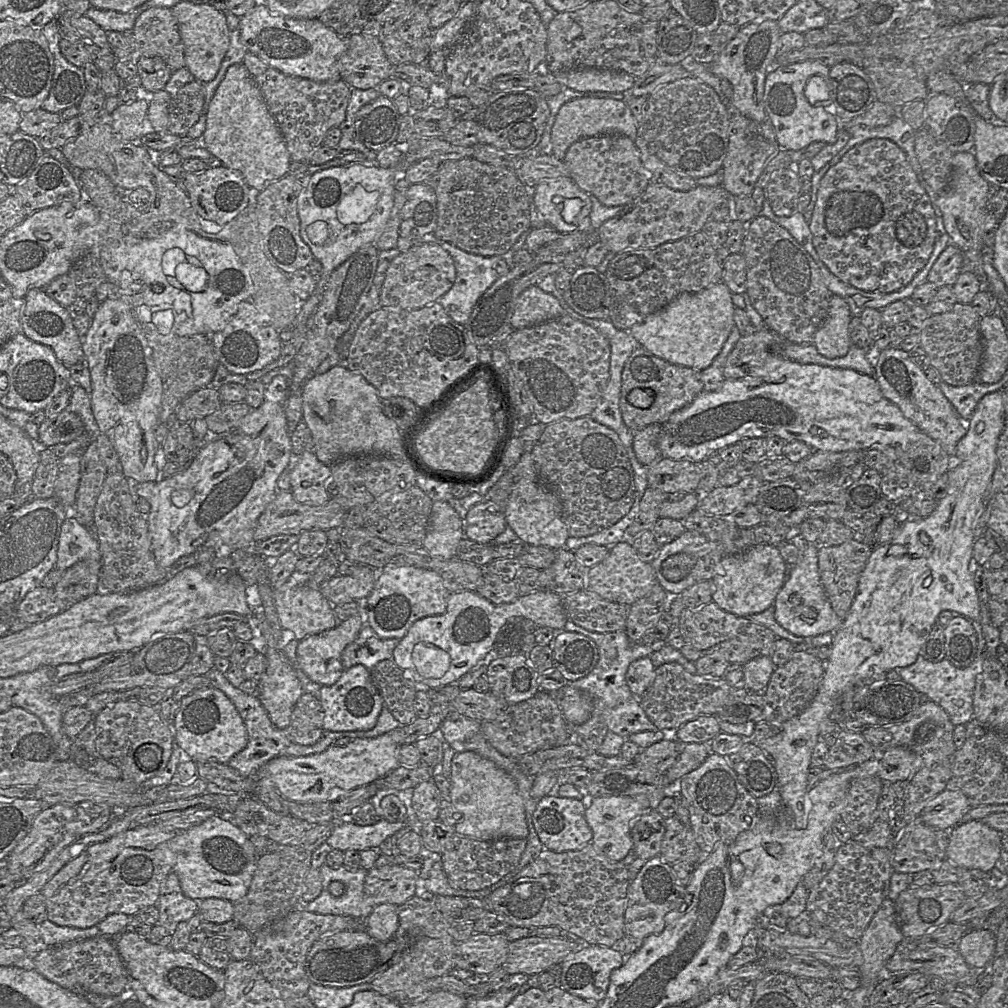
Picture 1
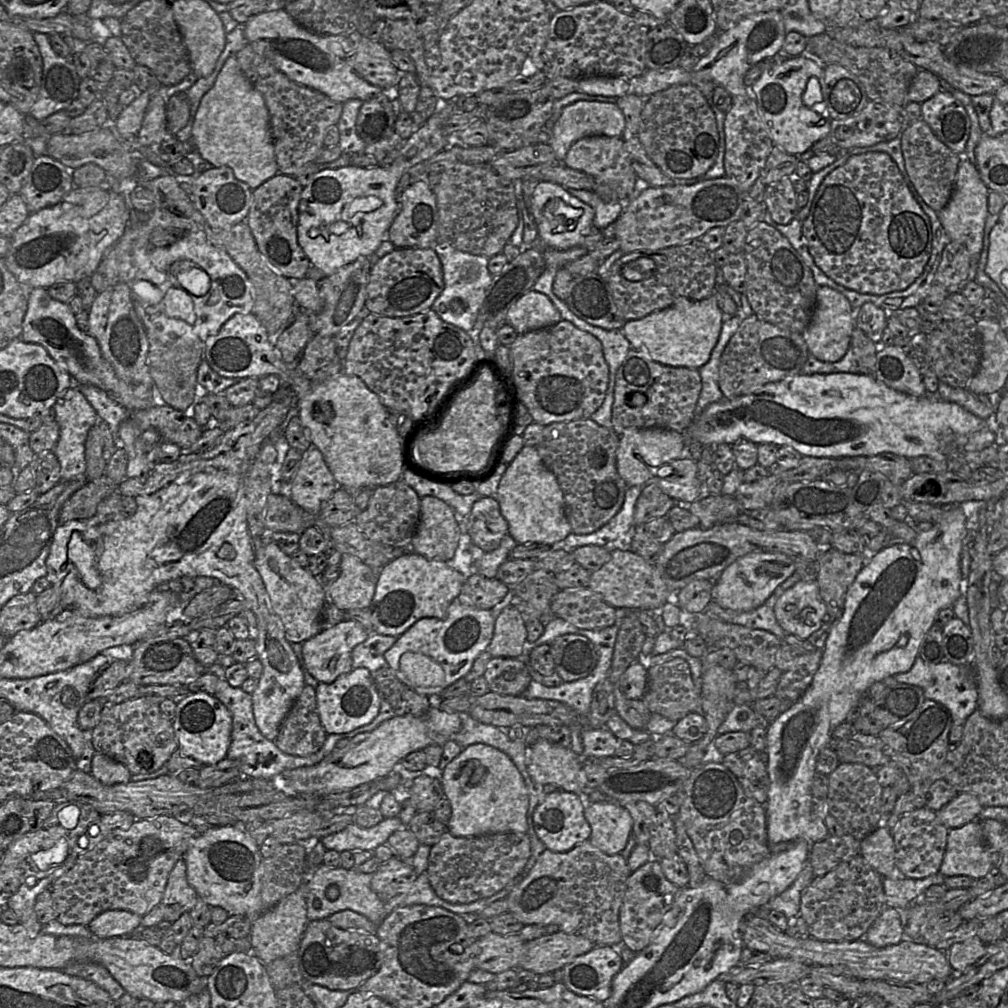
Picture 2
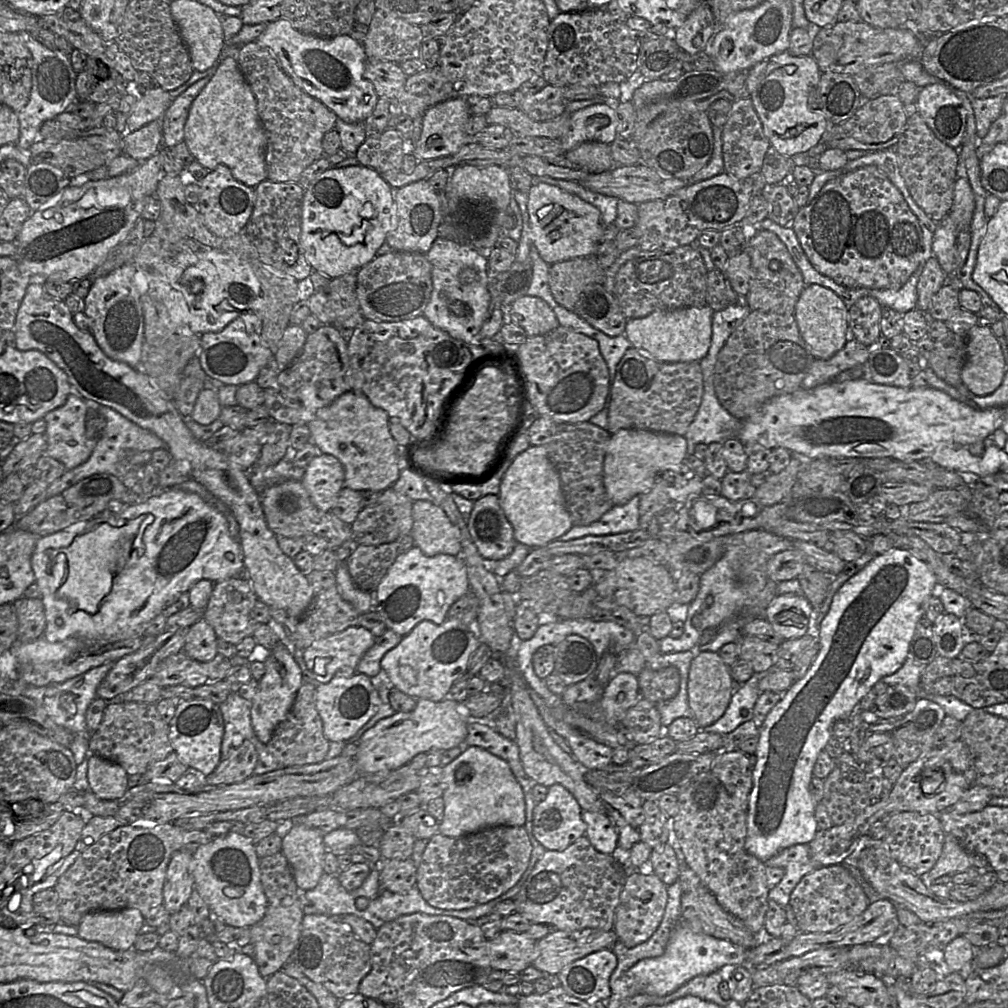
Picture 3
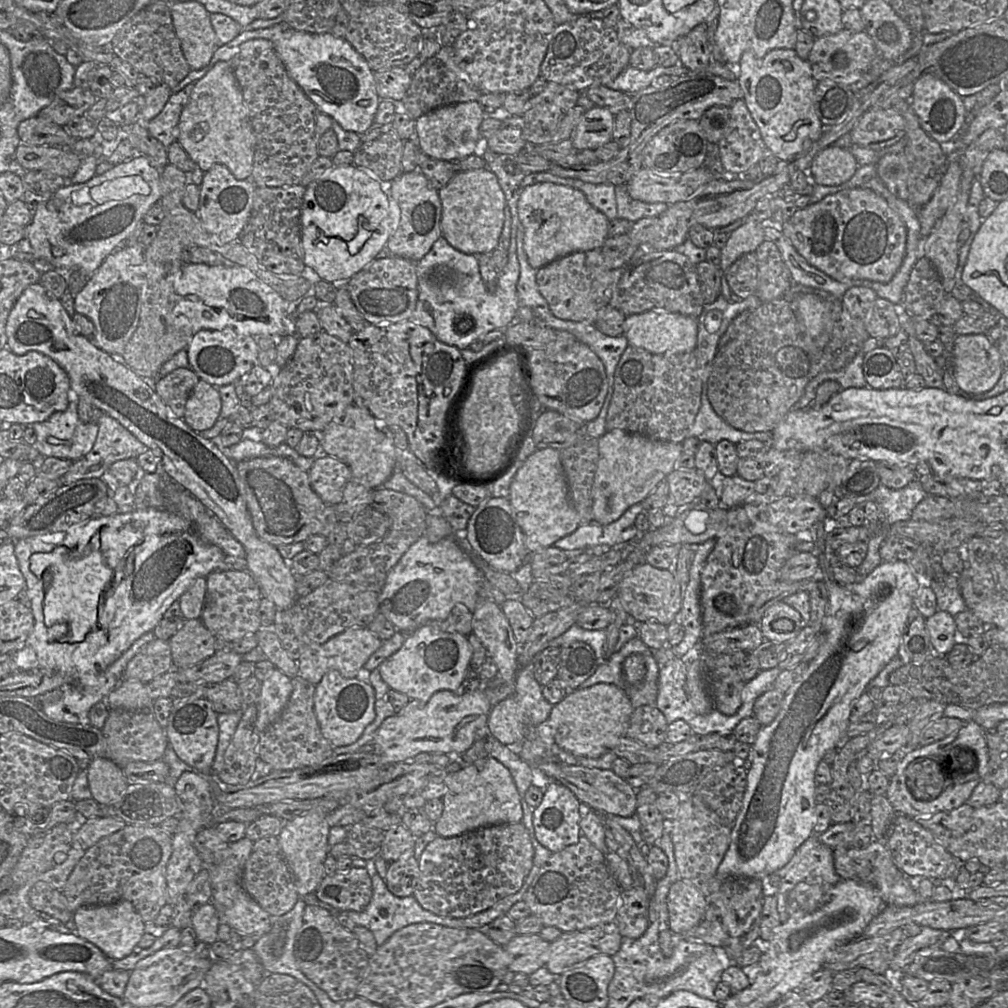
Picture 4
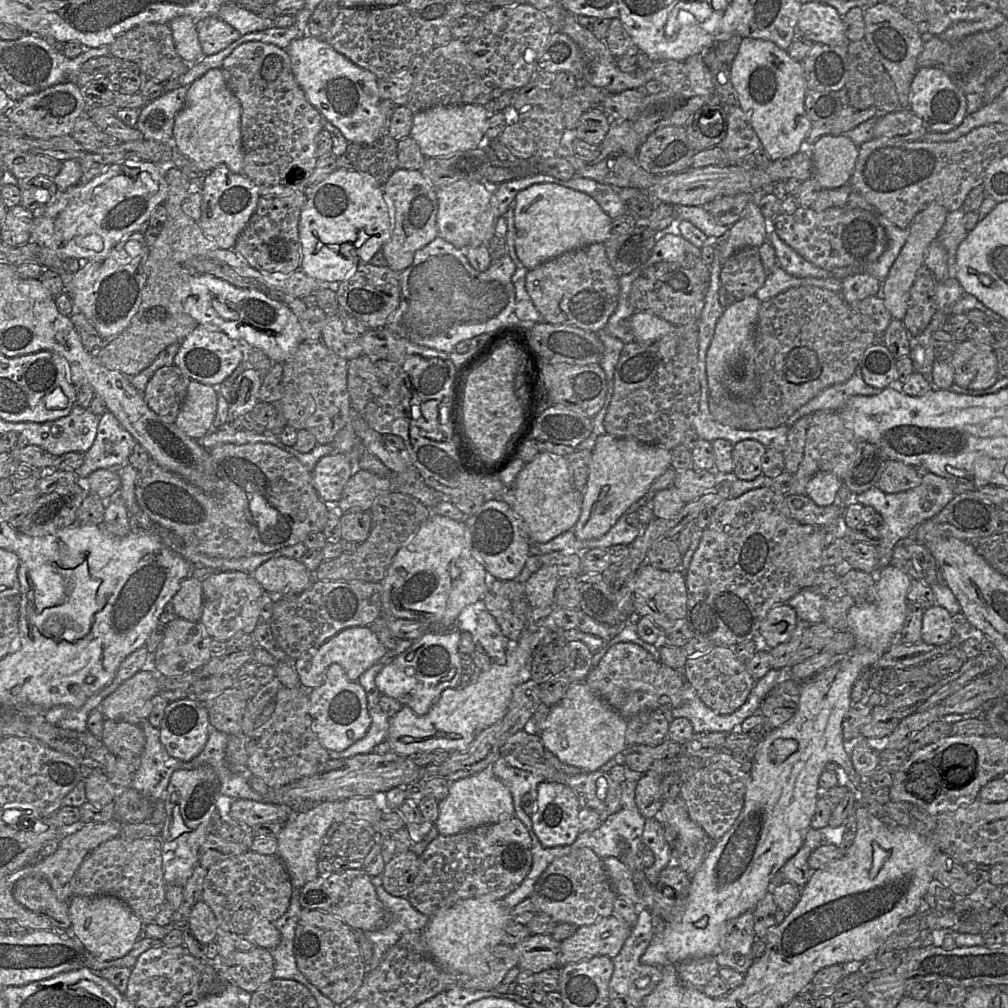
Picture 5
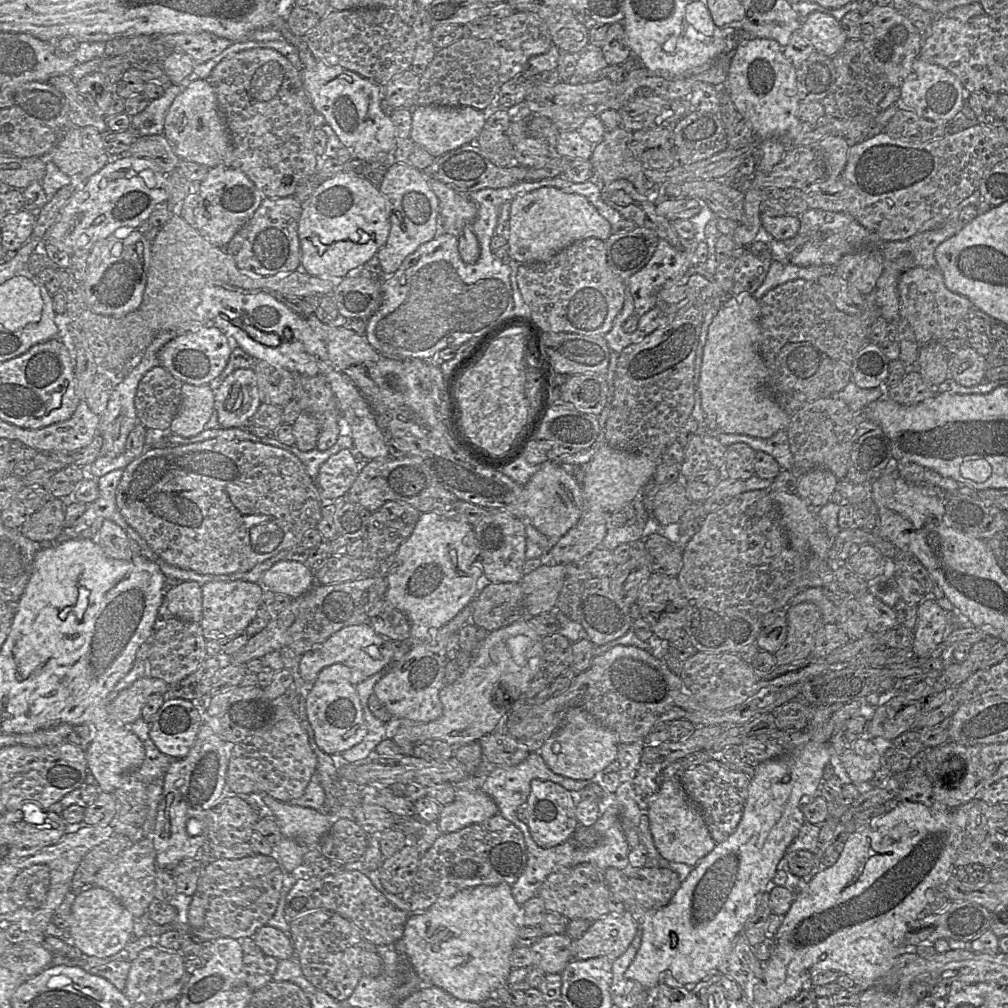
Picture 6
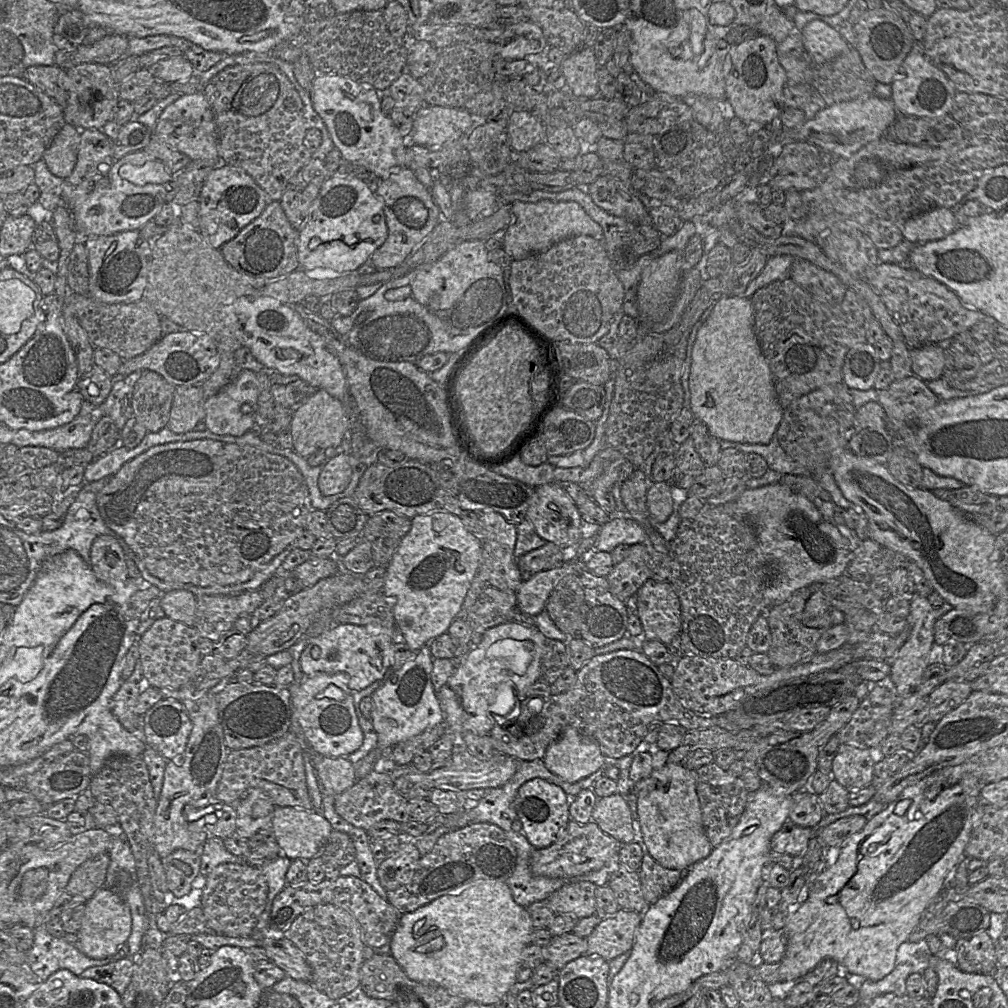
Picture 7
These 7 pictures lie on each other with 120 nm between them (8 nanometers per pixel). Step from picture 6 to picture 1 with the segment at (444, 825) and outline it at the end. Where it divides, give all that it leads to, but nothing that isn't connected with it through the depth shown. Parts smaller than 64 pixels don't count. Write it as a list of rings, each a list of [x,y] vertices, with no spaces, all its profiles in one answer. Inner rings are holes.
[[[471,751],[456,753],[451,764],[450,784],[457,835],[477,840],[528,837],[522,796],[514,780],[495,763]]]

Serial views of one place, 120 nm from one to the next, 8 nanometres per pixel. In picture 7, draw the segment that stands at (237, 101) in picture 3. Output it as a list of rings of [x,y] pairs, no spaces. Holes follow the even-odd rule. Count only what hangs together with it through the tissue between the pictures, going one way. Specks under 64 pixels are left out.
[[[202,91],[181,95],[168,105],[159,116],[153,135],[191,160],[219,160],[214,116]]]

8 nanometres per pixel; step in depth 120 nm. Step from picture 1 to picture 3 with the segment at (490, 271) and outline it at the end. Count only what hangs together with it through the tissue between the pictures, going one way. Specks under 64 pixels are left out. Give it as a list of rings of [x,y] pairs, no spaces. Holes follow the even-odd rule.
[[[437,237],[425,254],[431,263],[432,293],[422,315],[433,326],[447,332],[451,337],[470,344],[480,332],[490,304],[488,284],[492,281],[493,273],[488,267],[487,257],[464,242]],[[471,267],[477,272],[477,278],[470,284],[462,284],[459,279],[460,271]]]

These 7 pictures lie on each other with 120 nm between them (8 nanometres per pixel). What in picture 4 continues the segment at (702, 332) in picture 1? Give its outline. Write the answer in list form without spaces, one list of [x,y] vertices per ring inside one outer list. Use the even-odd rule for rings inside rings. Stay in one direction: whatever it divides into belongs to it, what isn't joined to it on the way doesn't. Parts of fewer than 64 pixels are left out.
[[[652,309],[640,314],[626,316],[623,335],[629,345],[644,349],[651,354],[680,354],[692,352],[697,345],[697,319],[664,309]]]

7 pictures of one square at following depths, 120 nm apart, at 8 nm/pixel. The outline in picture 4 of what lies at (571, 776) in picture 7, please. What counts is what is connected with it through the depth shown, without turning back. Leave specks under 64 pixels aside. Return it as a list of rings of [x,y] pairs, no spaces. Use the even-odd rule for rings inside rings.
[[[598,683],[588,688],[569,690],[565,697],[553,705],[548,718],[555,743],[574,756],[596,758],[610,751],[614,742],[625,736],[633,712],[630,698],[626,692],[614,684]]]

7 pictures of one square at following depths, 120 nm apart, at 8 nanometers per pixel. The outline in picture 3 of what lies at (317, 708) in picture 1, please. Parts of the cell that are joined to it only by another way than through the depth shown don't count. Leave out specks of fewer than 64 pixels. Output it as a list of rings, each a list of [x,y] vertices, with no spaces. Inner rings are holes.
[[[304,681],[286,717],[275,728],[266,748],[283,767],[297,767],[325,760],[330,742],[323,733],[321,717],[315,706],[316,684]]]

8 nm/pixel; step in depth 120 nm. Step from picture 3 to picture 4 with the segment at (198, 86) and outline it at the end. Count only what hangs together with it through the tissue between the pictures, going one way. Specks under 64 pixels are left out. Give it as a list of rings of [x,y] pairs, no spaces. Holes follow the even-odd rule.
[[[189,84],[170,96],[163,110],[146,123],[147,131],[165,147],[178,138],[178,124],[184,107],[190,100],[194,84]]]

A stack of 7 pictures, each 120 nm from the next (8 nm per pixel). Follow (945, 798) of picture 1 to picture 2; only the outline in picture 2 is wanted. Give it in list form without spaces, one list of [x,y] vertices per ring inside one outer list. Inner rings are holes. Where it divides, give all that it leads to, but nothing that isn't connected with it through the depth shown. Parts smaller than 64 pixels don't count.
[[[961,792],[935,813],[948,829],[952,829],[978,819],[982,808],[977,796]]]

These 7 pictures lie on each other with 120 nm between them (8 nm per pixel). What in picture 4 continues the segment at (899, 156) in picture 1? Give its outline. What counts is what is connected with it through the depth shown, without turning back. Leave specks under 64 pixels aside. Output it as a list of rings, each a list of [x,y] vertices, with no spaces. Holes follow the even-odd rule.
[[[866,188],[843,190],[798,209],[781,228],[798,253],[836,280],[887,283],[902,265],[907,228],[887,201]]]

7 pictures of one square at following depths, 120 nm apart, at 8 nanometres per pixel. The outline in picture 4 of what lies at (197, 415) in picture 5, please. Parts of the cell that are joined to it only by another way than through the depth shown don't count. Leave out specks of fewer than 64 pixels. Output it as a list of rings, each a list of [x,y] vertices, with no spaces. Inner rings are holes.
[[[200,379],[187,399],[183,420],[197,433],[211,428],[219,418],[221,399],[217,388]]]

